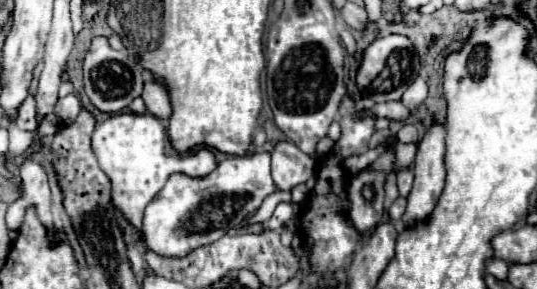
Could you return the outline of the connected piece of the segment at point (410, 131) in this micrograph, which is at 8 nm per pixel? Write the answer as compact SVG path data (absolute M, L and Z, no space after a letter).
M403 125L397 133L397 139L401 143L417 143L419 141L419 135L417 135L417 129L413 125Z

